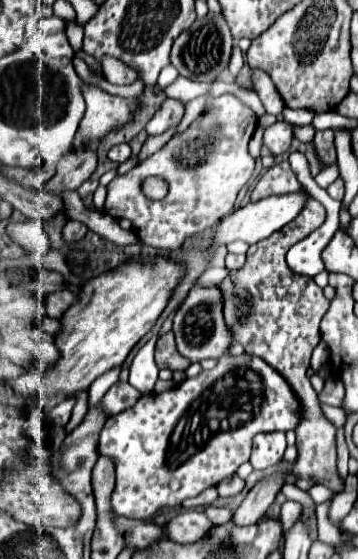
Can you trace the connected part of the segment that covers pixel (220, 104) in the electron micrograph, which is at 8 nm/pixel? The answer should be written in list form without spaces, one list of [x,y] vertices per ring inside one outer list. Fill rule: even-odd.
[[[230,93],[218,97],[216,101],[210,103],[210,109],[206,113],[202,113],[196,121],[192,121],[192,125],[184,133],[172,137],[160,151],[150,155],[146,161],[142,161],[128,173],[114,177],[108,183],[108,197],[104,203],[104,211],[108,211],[108,215],[112,215],[114,219],[130,219],[132,227],[142,243],[152,245],[156,249],[164,249],[164,251],[178,249],[186,237],[212,227],[222,217],[232,213],[238,191],[246,185],[246,181],[252,177],[254,167],[256,167],[256,159],[248,153],[248,143],[252,139],[256,123],[258,123],[258,119],[256,119],[254,111],[248,105],[244,105],[238,97],[234,97]],[[146,177],[166,179],[168,195],[160,201],[148,199],[142,193],[142,181]]]

